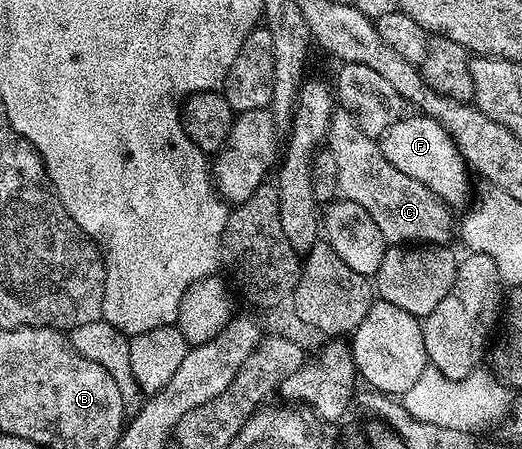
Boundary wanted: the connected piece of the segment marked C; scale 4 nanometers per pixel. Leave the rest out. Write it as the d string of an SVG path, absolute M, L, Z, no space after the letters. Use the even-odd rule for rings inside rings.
M338 109L335 110L334 115L330 119L330 133L328 136L328 147L329 150L334 152L334 156L336 157L336 165L338 166L338 186L341 189L341 192L348 196L351 199L358 200L359 203L362 204L362 207L366 212L373 217L376 221L376 225L380 229L380 233L382 236L386 238L387 244L390 245L446 245L451 241L450 234L455 234L456 231L456 219L454 223L454 219L450 214L452 214L451 208L447 203L444 202L440 197L436 197L436 193L432 193L428 188L424 185L420 185L420 181L412 181L412 177L408 177L408 173L400 173L400 169L396 169L396 165L392 165L386 158L384 157L384 153L382 152L381 142L377 138L369 135L368 133L362 131L360 124L355 119L353 112L347 109Z

